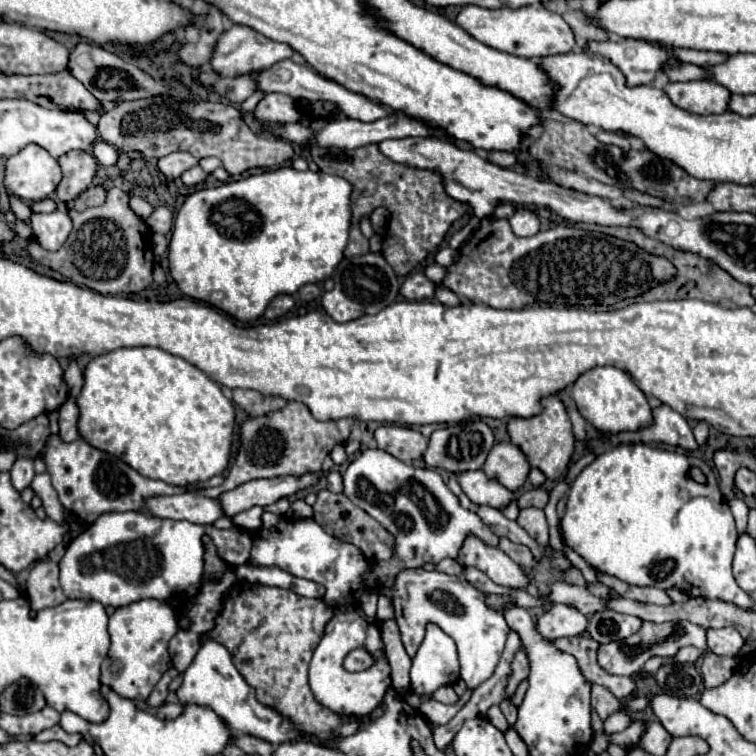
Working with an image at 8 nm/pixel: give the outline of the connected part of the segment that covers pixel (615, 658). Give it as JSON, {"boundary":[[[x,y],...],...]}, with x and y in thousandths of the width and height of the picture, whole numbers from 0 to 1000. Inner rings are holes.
{"boundary":[[[849,823],[849,831],[844,836],[839,836],[833,844],[820,847],[820,849],[807,849],[794,854],[791,860],[791,878],[804,889],[804,892],[817,892],[817,894],[836,894],[841,892],[852,876],[862,868],[873,868],[873,870],[884,870],[889,865],[894,865],[894,860],[899,860],[902,854],[921,854],[923,860],[929,860],[929,866],[937,860],[934,849],[934,833],[923,825],[915,823],[897,823],[897,825],[868,825],[868,823]]]}

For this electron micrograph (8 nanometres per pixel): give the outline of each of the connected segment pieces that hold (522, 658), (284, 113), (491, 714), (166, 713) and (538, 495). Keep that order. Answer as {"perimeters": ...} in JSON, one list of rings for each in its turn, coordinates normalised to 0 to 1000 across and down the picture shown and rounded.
{"perimeters":[[[[688,860],[683,868],[680,868],[680,876],[677,876],[677,892],[675,892],[675,899],[672,899],[672,910],[669,910],[669,923],[675,923],[683,913],[683,907],[698,897],[698,889],[701,889],[701,881],[698,881],[698,870],[693,865],[693,860]]],[[[352,124],[336,143],[336,159],[344,164],[381,164],[394,161],[397,148],[384,127]]],[[[653,934],[653,937],[648,937],[648,939],[646,939],[646,952],[648,952],[659,966],[664,966],[664,968],[675,963],[675,958],[669,955],[669,950],[667,950],[667,944],[661,942],[661,937],[659,937],[659,934]]],[[[214,931],[209,937],[209,950],[235,950],[241,944],[241,931]]],[[[706,646],[706,648],[701,648],[685,659],[685,669],[688,672],[698,672],[698,669],[720,672],[725,664],[725,656],[728,656],[728,651],[722,646]]]]}

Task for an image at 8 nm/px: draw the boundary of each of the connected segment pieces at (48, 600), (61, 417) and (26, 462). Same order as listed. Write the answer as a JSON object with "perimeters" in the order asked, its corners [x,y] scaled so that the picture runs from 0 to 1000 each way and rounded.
{"perimeters":[[[[69,741],[48,743],[34,767],[34,786],[40,791],[42,807],[82,799],[87,788],[77,772],[77,746]]],[[[93,524],[77,542],[77,563],[77,574],[85,585],[98,585],[103,579],[103,534],[98,524]]],[[[24,606],[19,611],[19,619],[13,619],[16,627],[16,643],[21,648],[32,648],[40,643],[42,632],[45,632],[45,606]]]]}

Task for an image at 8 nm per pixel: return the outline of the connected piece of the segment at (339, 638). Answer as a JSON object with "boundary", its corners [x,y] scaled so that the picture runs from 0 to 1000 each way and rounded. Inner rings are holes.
{"boundary":[[[447,802],[442,804],[442,815],[434,820],[426,847],[421,849],[415,868],[410,873],[410,910],[415,915],[415,923],[447,944],[463,944],[463,947],[481,947],[492,942],[503,929],[511,913],[516,910],[516,878],[505,857],[503,844],[503,823],[497,817],[484,817],[481,807],[476,802]],[[468,857],[489,857],[489,865],[495,868],[495,876],[487,886],[479,886],[474,892],[463,892],[455,886],[452,876],[458,865]]]}

